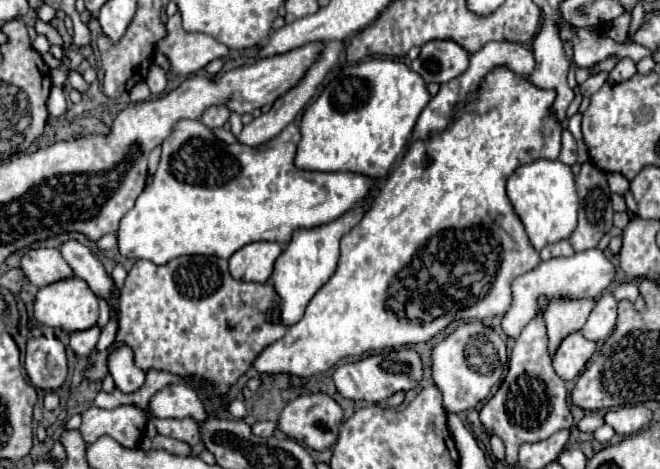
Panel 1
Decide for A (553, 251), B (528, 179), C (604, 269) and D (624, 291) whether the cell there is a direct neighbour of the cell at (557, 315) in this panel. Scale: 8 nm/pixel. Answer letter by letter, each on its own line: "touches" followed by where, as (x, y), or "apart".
A: apart
B: apart
C: touches (571, 298)
D: apart

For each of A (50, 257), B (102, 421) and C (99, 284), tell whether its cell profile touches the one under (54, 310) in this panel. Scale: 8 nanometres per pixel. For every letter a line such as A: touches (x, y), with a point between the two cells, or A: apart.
A: touches (55, 281)
B: apart
C: touches (87, 284)

